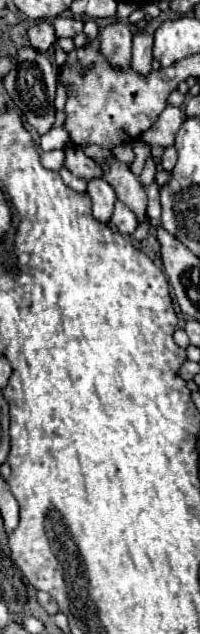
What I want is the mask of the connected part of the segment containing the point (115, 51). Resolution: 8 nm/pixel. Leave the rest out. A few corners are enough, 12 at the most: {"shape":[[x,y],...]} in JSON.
{"shape":[[116,21],[98,37],[100,53],[114,69],[130,69],[132,31]]}

